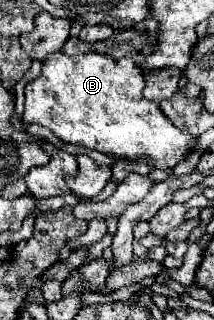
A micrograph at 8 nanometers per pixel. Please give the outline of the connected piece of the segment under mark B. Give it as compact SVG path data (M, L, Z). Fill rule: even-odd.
M50 53L42 61L42 73L40 77L32 79L26 85L26 105L22 113L24 123L36 123L52 129L62 141L74 143L80 147L96 149L100 153L106 153L114 159L130 159L130 161L144 161L154 167L166 169L176 167L188 153L190 147L198 143L196 137L182 133L176 129L166 115L160 111L160 107L142 95L144 77L134 67L134 61L124 59L112 59L100 53L84 53L84 55L66 55L66 53Z

